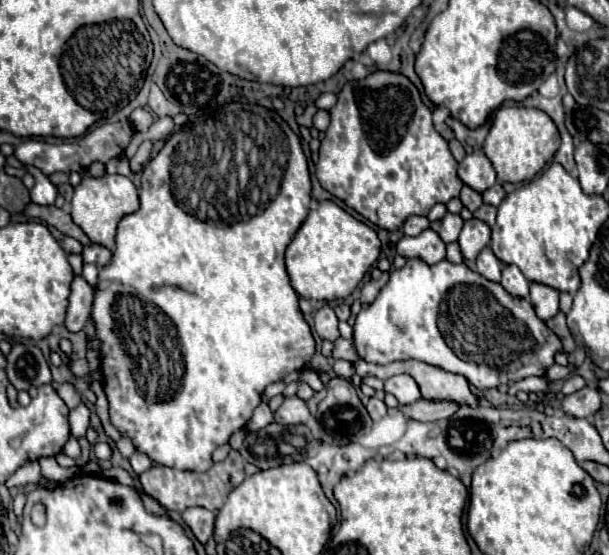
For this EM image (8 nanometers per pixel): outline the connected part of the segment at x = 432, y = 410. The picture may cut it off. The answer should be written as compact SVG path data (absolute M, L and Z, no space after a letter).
M421 398L413 406L401 408L401 410L419 422L433 422L433 420L449 418L457 408L459 408L459 404L453 404L451 400L425 400L425 398Z

